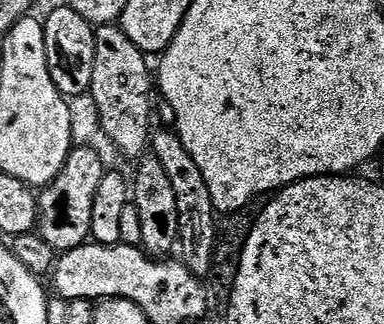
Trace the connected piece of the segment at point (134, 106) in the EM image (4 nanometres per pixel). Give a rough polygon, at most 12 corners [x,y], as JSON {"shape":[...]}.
{"shape":[[120,24],[95,29],[89,93],[125,157],[150,148],[155,77]]}

